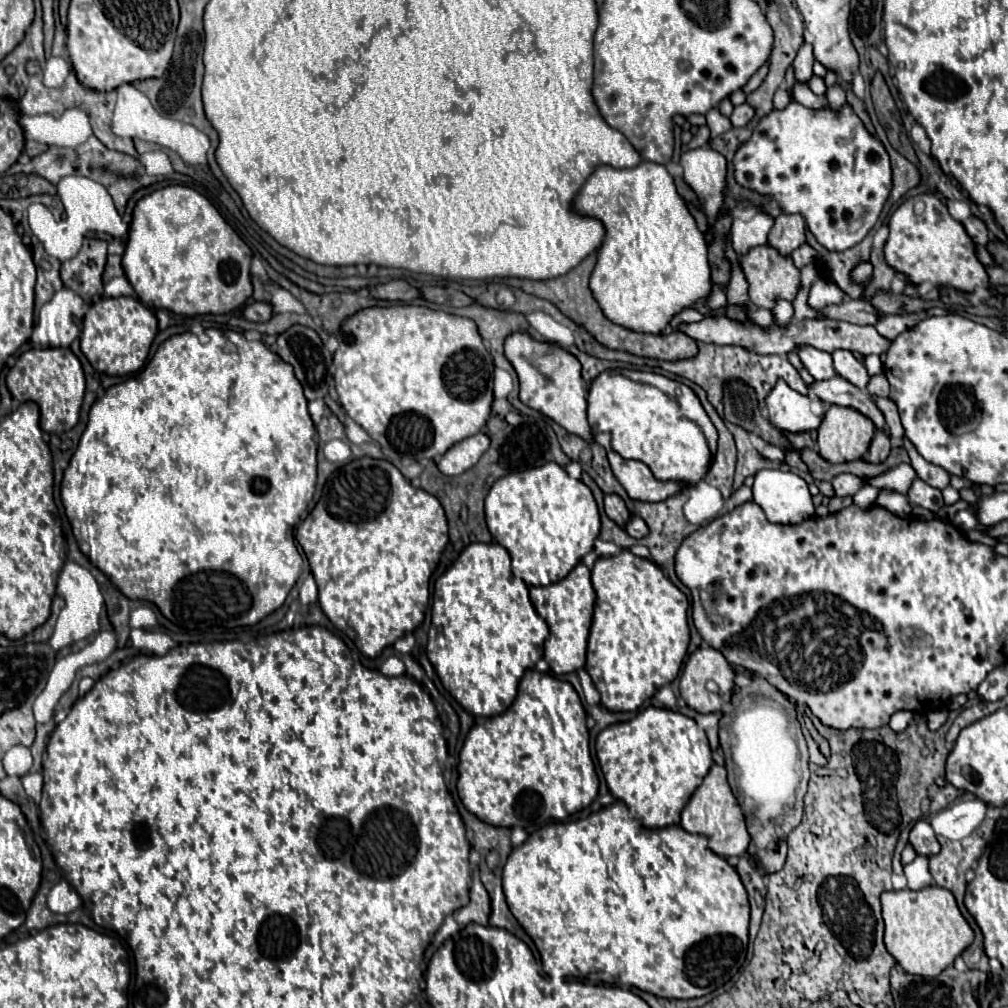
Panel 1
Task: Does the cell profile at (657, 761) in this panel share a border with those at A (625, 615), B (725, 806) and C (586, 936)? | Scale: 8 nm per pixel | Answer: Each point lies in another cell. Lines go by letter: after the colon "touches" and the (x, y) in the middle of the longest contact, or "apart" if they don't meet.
A: touches (639, 709)
B: touches (692, 793)
C: touches (640, 821)

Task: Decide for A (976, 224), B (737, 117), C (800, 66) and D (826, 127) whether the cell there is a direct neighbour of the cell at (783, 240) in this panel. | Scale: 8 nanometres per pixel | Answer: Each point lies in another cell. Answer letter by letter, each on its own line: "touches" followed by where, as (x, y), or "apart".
A: apart
B: apart
C: apart
D: touches (800, 214)

